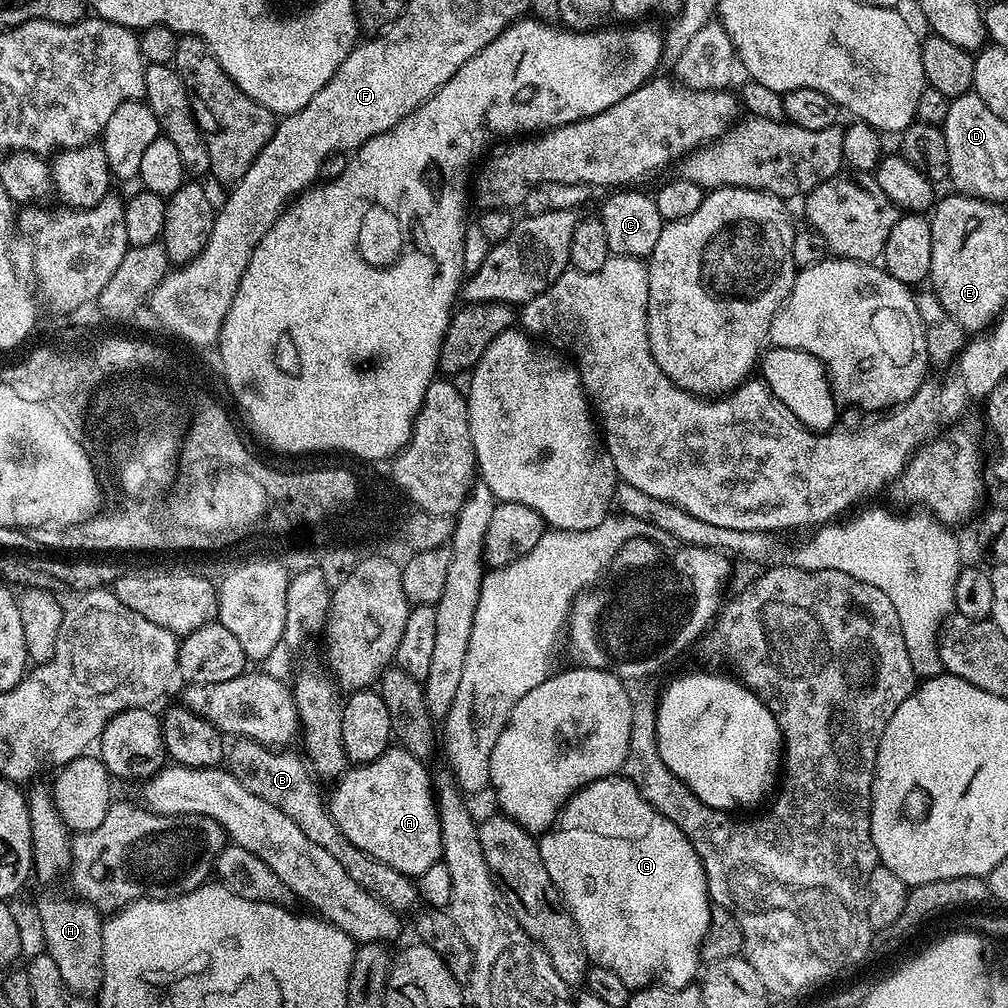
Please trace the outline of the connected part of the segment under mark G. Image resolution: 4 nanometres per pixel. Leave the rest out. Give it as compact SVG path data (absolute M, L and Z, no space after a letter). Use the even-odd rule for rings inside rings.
M648 808L648 840L636 840L636 844L628 844L628 838L614 838L596 834L591 830L566 829L561 826L553 827L543 833L538 840L542 862L546 862L546 874L550 874L550 882L560 892L560 899L564 901L565 908L574 918L578 926L578 934L582 934L582 946L586 946L586 954L593 965L614 970L622 982L630 990L639 990L649 986L663 986L673 990L685 988L687 984L697 979L696 967L702 964L700 947L704 945L704 936L712 925L713 905L708 899L708 879L700 860L700 855L694 850L689 838L676 824L670 822L661 812Z

